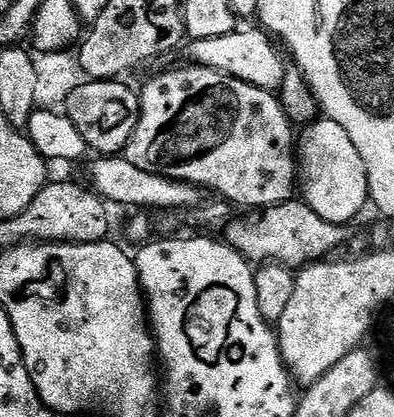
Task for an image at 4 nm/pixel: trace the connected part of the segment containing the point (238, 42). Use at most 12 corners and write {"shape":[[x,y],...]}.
{"shape":[[264,30],[194,39],[190,60],[280,92],[286,56]]}

